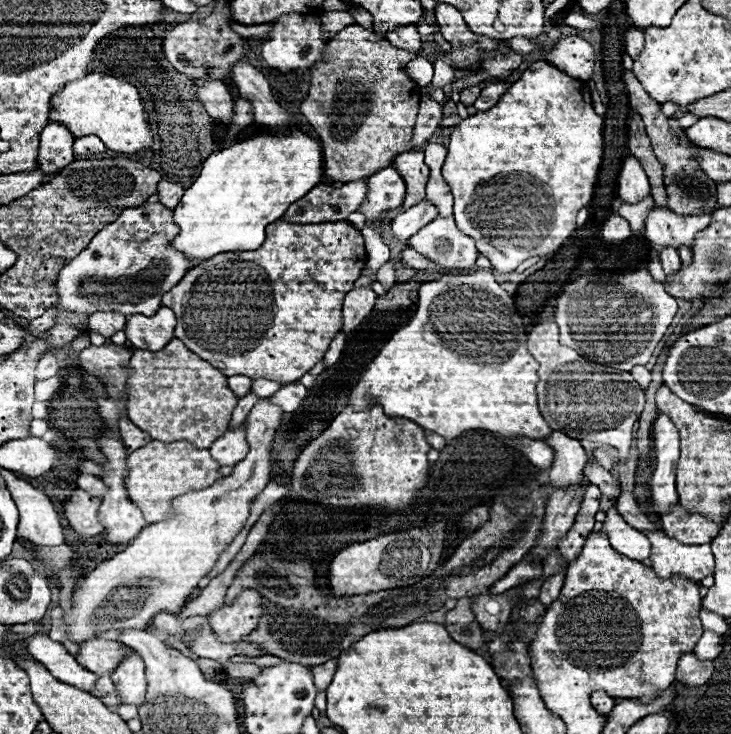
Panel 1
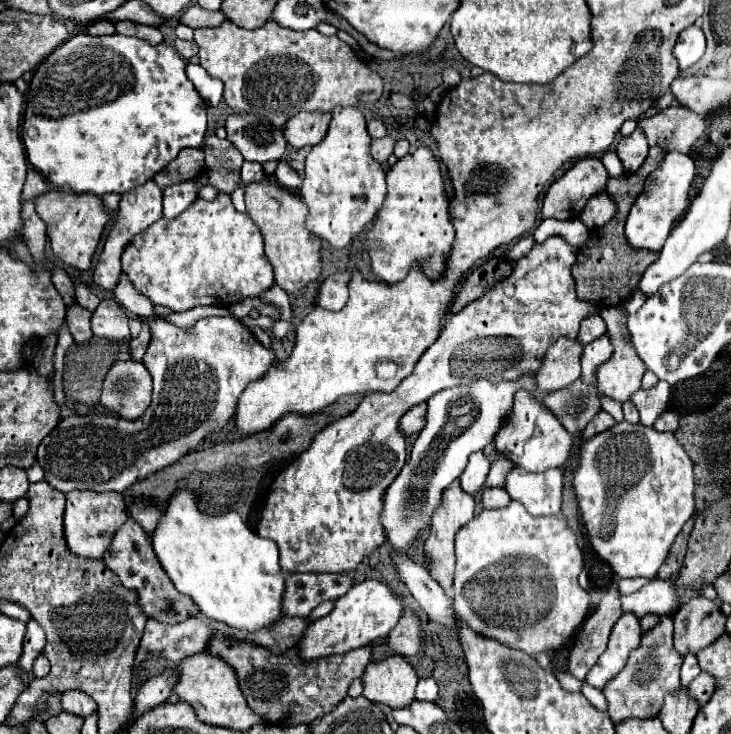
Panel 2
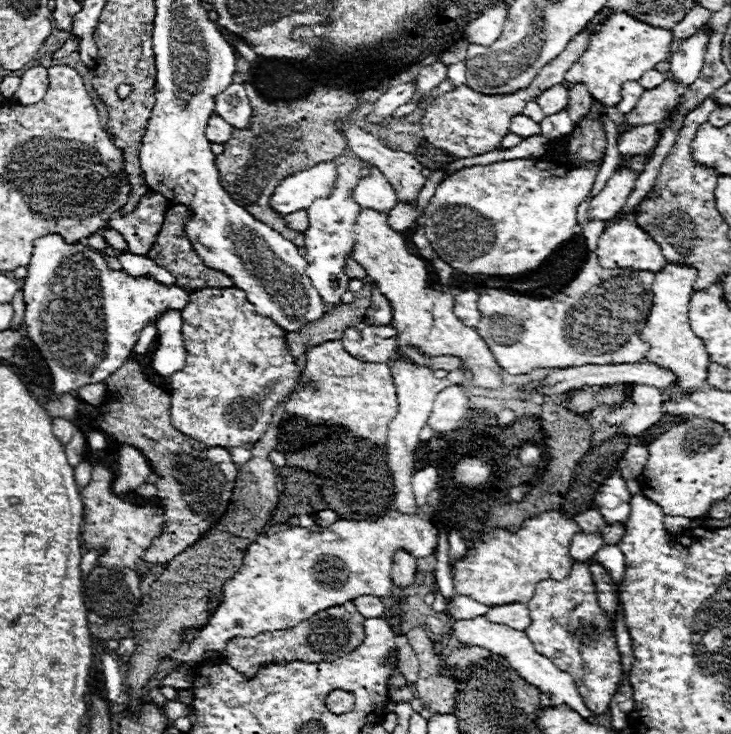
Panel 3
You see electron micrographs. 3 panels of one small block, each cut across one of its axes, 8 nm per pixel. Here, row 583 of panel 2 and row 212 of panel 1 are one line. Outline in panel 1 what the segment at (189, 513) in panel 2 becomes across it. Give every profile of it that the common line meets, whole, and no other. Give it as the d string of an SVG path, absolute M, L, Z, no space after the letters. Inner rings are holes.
M298 128L258 134L210 154L196 182L172 210L172 220L180 228L180 234L170 246L192 262L204 262L222 252L260 248L266 226L282 218L290 204L318 186L322 178L320 164L322 150L318 140Z

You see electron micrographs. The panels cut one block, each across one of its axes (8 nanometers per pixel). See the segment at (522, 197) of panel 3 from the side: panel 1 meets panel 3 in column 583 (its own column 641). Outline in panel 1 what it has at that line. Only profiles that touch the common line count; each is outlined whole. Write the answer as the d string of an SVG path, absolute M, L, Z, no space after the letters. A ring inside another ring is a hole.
M628 156L622 164L618 178L618 198L622 204L638 204L650 196L648 176L644 174L640 162L634 156Z

